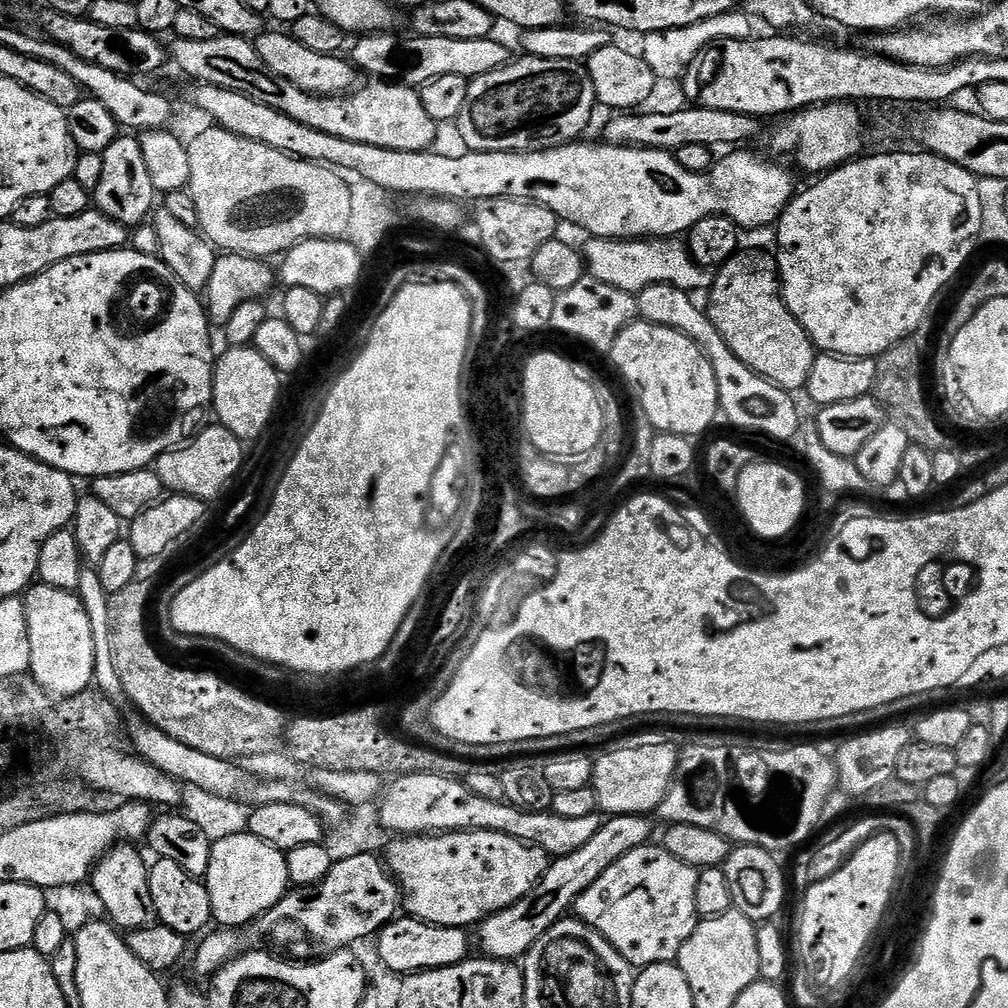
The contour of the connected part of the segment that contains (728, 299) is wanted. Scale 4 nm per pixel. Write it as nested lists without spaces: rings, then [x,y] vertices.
[[[741,250],[731,256],[716,273],[716,280],[710,289],[707,313],[710,322],[718,326],[718,334],[726,338],[726,346],[730,346],[735,356],[746,366],[750,366],[750,370],[757,372],[763,380],[769,380],[771,384],[776,384],[785,390],[803,389],[807,385],[810,370],[814,366],[818,352],[804,327],[784,305],[780,286],[780,269],[777,257],[773,253],[771,256],[768,252]]]

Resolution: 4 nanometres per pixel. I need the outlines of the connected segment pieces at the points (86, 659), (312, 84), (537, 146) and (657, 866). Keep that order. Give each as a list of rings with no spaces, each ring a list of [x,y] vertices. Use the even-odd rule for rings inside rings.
[[[33,583],[23,593],[26,630],[30,642],[30,675],[44,687],[45,692],[57,698],[70,696],[84,689],[91,689],[94,684],[95,660],[92,659],[92,631],[76,592],[58,590],[49,584]]]
[[[265,30],[255,37],[256,53],[271,72],[282,74],[286,82],[294,82],[298,90],[306,90],[315,96],[346,96],[361,83],[361,73],[351,59],[344,57],[343,60],[343,55],[340,54],[317,54],[302,46],[302,42],[298,42],[287,31],[276,31],[280,32]]]
[[[527,54],[521,55],[521,60],[513,59],[504,64],[498,70],[490,74],[482,74],[477,80],[469,83],[466,90],[466,103],[462,106],[462,114],[458,121],[460,136],[464,139],[463,147],[473,152],[541,152],[547,148],[557,148],[563,144],[570,144],[581,139],[580,136],[588,128],[592,120],[592,111],[598,108],[596,95],[594,94],[594,82],[590,82],[590,74],[587,67],[578,60],[559,60],[558,58],[534,58]]]
[[[662,846],[652,847],[635,848],[618,858],[574,905],[579,920],[598,930],[636,970],[651,964],[673,963],[698,923],[694,889],[698,887],[699,871],[686,866],[686,862],[678,862]]]

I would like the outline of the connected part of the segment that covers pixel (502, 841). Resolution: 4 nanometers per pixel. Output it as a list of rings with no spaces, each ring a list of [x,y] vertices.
[[[442,832],[439,834],[400,834],[388,844],[386,867],[400,885],[402,908],[407,915],[428,924],[447,928],[479,925],[487,916],[518,902],[544,876],[550,857],[547,852],[497,832]]]

